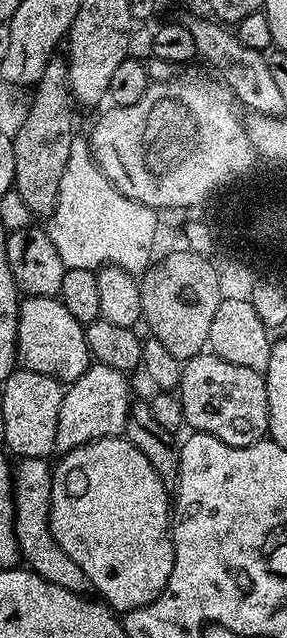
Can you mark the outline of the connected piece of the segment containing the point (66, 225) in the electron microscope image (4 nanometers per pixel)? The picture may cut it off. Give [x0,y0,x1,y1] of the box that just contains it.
[46,134,159,276]

